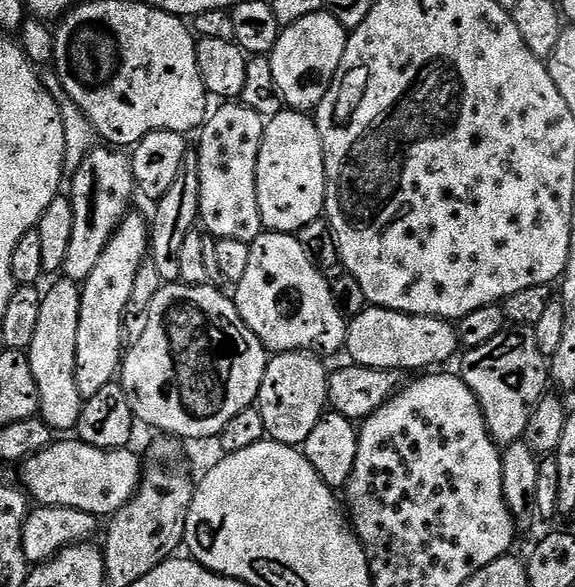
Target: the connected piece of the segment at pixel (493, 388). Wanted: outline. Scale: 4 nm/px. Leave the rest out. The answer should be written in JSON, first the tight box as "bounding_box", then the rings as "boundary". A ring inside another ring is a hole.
{"bounding_box":[458,326,550,446],"boundary":[[[512,326],[490,338],[486,346],[467,349],[463,355],[458,375],[474,390],[493,442],[501,446],[521,443],[526,426],[530,426],[530,414],[550,388],[548,360],[538,350],[535,331]]]}

